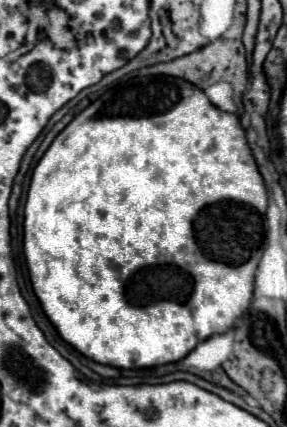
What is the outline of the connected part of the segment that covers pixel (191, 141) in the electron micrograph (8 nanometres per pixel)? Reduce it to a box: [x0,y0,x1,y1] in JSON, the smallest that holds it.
[23,75,265,369]

